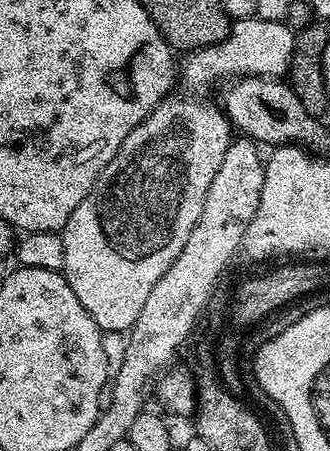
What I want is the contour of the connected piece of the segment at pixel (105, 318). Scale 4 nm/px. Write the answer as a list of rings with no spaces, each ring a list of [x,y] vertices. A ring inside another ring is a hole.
[[[256,16],[241,18],[238,22],[236,19],[222,42],[186,53],[185,63],[182,61],[179,66],[179,78],[182,83],[185,81],[185,90],[189,94],[182,98],[164,98],[134,128],[131,136],[123,140],[119,152],[115,152],[111,164],[103,168],[83,204],[71,212],[67,224],[59,232],[63,240],[63,273],[67,284],[71,284],[71,292],[79,296],[79,304],[87,308],[91,320],[95,320],[103,332],[127,332],[135,320],[139,320],[139,312],[151,288],[159,284],[163,272],[175,264],[175,256],[183,252],[183,244],[187,244],[187,236],[191,236],[191,228],[195,228],[199,212],[203,212],[207,188],[211,188],[211,180],[215,180],[215,172],[219,172],[219,164],[223,164],[223,155],[233,142],[235,130],[224,109],[218,103],[216,106],[208,102],[201,93],[216,82],[288,75],[295,49],[295,34],[285,25],[284,21],[272,22]]]

